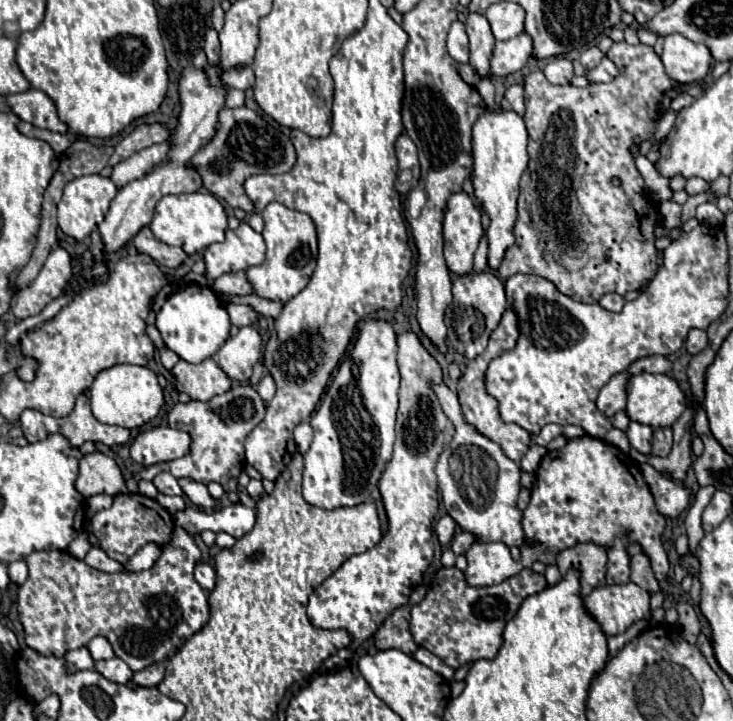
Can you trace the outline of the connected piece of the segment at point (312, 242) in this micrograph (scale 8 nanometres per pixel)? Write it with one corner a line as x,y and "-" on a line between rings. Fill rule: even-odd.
277,201
269,203
261,215
265,221
263,239
267,243
267,255
261,265
247,269
245,275
247,275
247,281
251,283
255,295
271,299
271,301
287,303
301,289
305,289
305,285
309,283
309,277
315,269
315,261
317,261
315,225
309,215
289,209

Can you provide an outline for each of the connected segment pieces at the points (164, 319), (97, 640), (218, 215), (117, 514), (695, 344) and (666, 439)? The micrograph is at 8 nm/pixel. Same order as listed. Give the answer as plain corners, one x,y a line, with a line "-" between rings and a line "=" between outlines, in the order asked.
191,287
173,293
161,311
157,313
157,329
165,341
165,345
175,351
181,359
189,363
201,363
203,359
215,355
219,347
229,337
229,315
225,311
225,305
219,303
219,295
209,287
195,287
195,293
187,293
=
93,637
93,639
89,641
87,649
91,651
91,657
93,657
95,661
99,661
99,659
111,659
111,657
115,655
113,649
111,649
111,643
109,643
105,637
=
195,191
189,195
167,195
155,205
149,229
155,235
155,239
167,245
183,247
187,253
195,253
203,247
209,247
211,243
225,239
227,215
223,205
209,191
=
141,493
115,495
113,505
109,509
99,511
91,519
91,525
93,525
93,533
99,539
101,549
119,563
127,563
131,555
135,555
135,551
145,543
153,541
153,543
165,545
167,539
171,539
171,531
175,527
171,513
165,507
161,507
155,499
149,499
=
691,329
687,335
687,341
685,341
685,347
691,355
701,353
707,347
707,333
701,329
=
671,427
657,428
653,433
651,448
653,455
669,455
673,445
673,433

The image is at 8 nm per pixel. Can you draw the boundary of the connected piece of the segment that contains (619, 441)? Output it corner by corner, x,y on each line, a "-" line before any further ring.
611,429
609,433
607,433
607,437
605,437
605,441
607,443
611,443
611,445
615,445
615,447
619,447
623,453
629,453
629,449
631,449
631,445
629,445
629,439
627,439
627,435
623,433
623,431
619,431
619,429

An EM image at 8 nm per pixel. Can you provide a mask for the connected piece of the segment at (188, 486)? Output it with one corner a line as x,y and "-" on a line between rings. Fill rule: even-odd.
179,479
179,485
183,489
183,493
189,497
191,503
195,503
201,509
213,509
217,505
217,501
211,499
211,495
207,495
207,487
199,481
193,479

